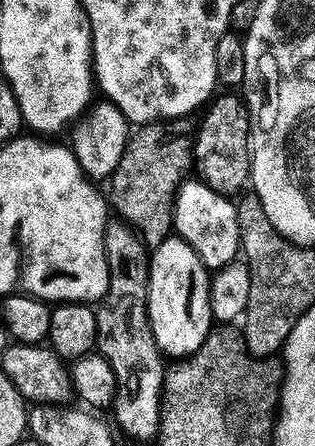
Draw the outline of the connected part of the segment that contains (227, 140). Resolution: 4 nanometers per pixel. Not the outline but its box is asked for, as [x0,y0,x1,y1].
[193,94,251,198]

